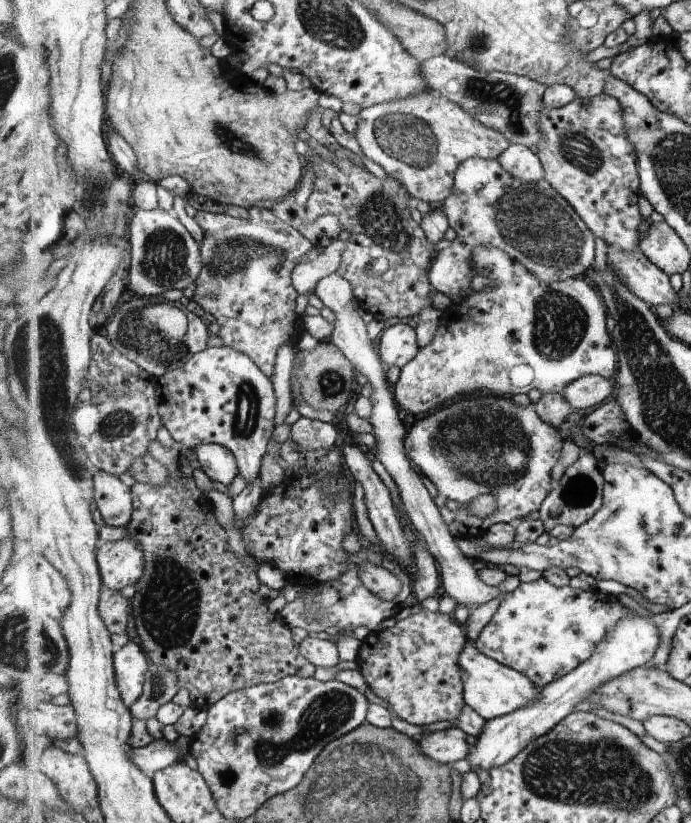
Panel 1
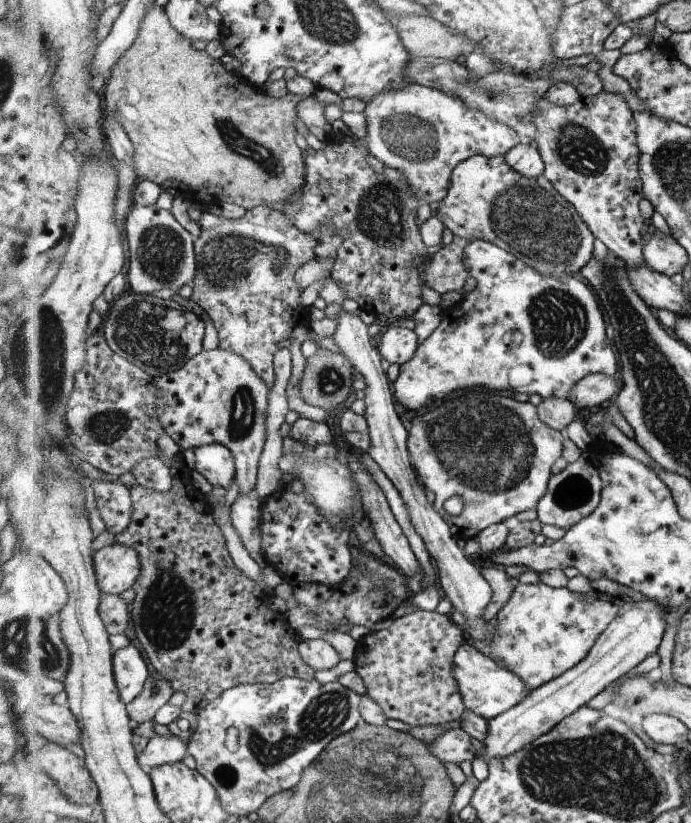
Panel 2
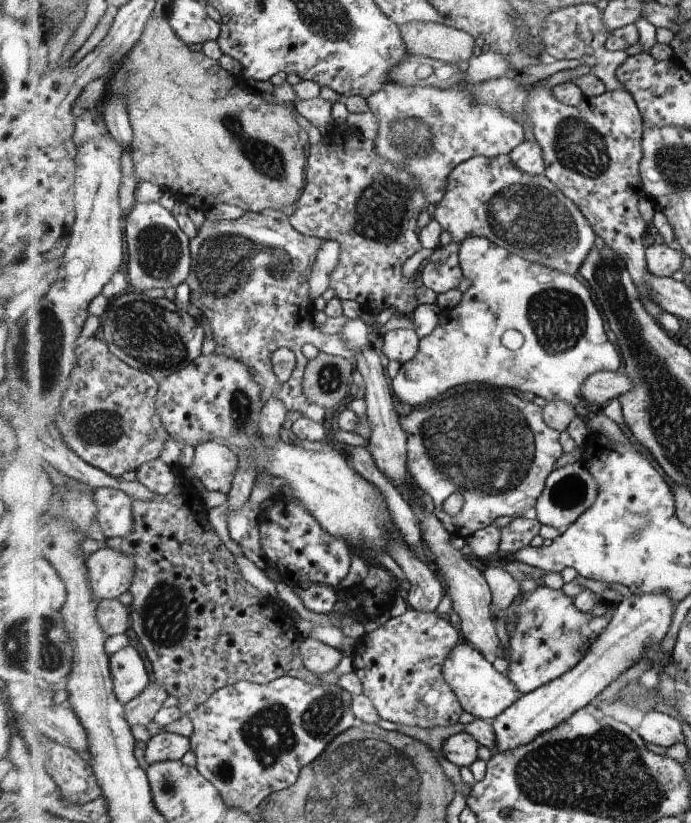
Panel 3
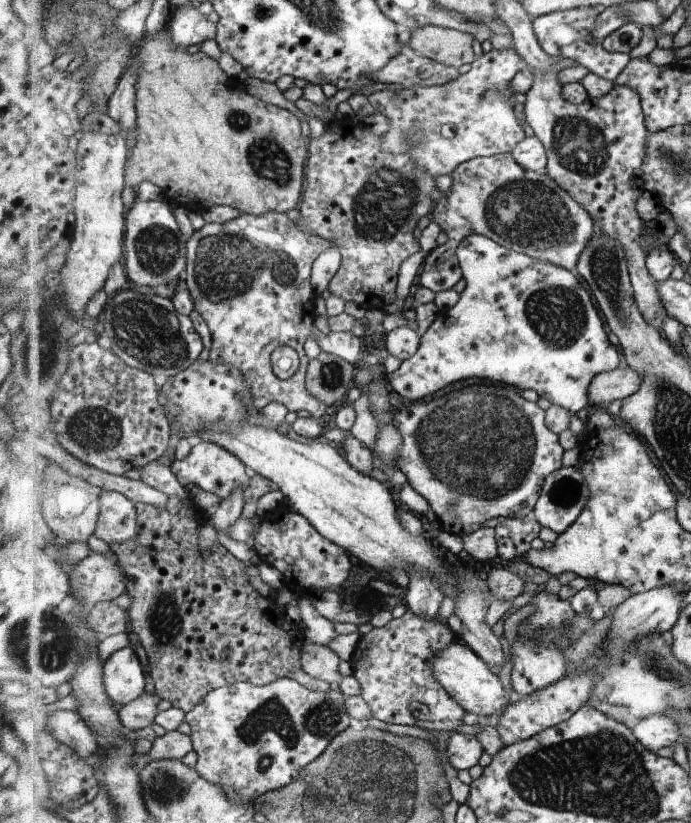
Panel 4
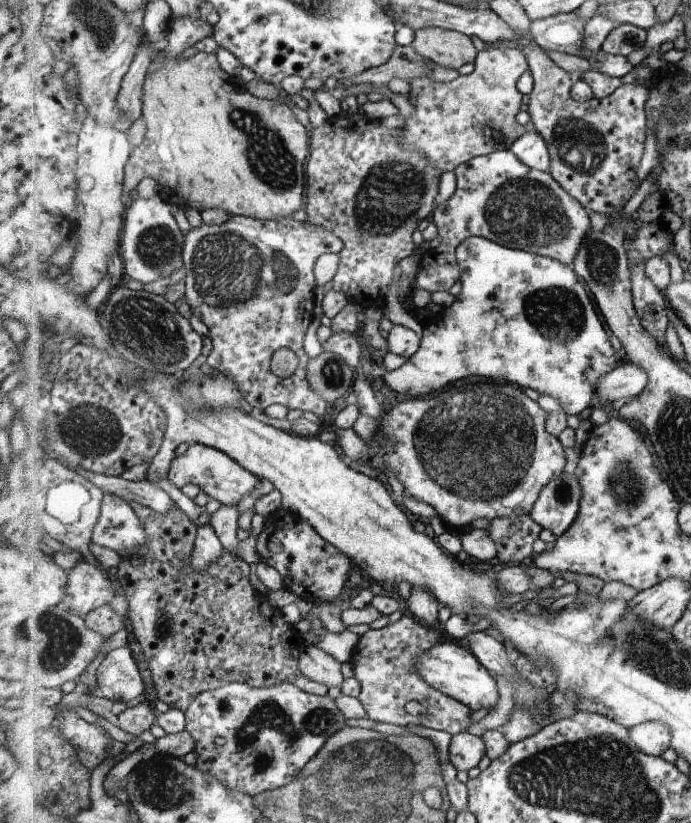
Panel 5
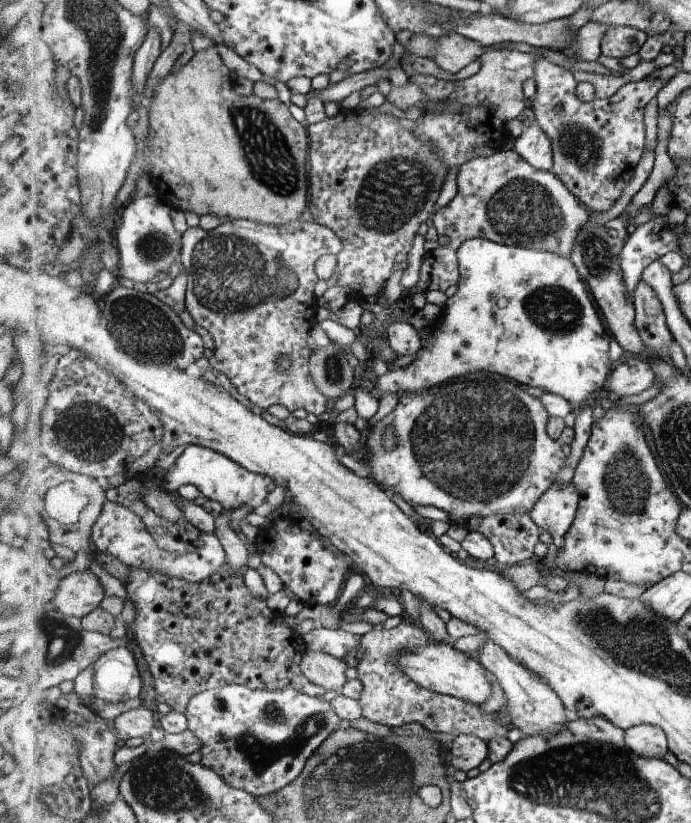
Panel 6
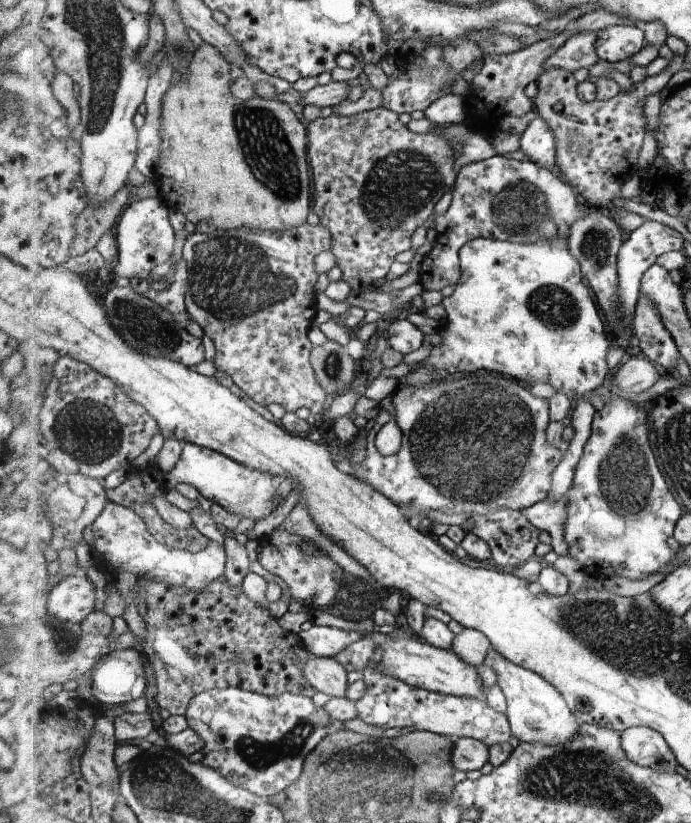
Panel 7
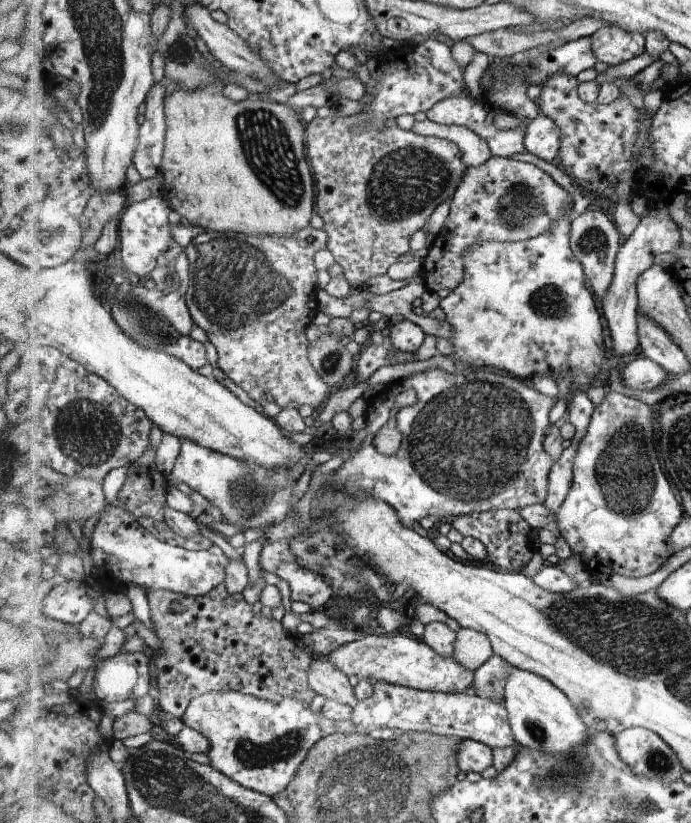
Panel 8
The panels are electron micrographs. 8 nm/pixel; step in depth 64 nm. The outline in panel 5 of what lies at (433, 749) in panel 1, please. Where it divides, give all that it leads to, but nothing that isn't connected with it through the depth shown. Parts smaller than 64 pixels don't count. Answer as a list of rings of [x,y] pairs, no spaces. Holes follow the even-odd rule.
[[[469,732],[452,735],[449,759],[457,771],[467,771],[479,766],[479,762],[485,755],[487,755],[487,745],[480,736],[469,734]]]

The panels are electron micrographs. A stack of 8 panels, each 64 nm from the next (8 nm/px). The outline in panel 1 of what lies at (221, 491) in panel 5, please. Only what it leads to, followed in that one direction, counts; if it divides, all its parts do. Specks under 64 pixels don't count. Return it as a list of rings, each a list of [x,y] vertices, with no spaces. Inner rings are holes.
[[[206,443],[195,448],[195,456],[210,480],[231,485],[238,477],[239,464],[229,447],[219,443]]]

